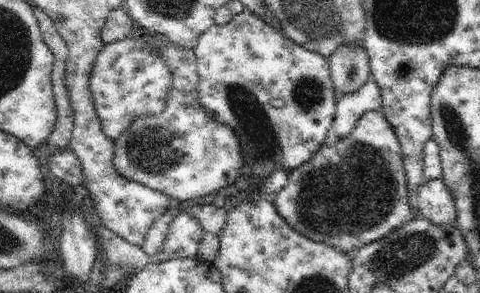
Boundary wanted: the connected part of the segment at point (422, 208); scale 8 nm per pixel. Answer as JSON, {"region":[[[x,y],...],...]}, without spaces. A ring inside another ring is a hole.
{"region":[[[442,178],[421,183],[413,204],[421,219],[435,224],[454,224],[457,214],[455,201]]]}

